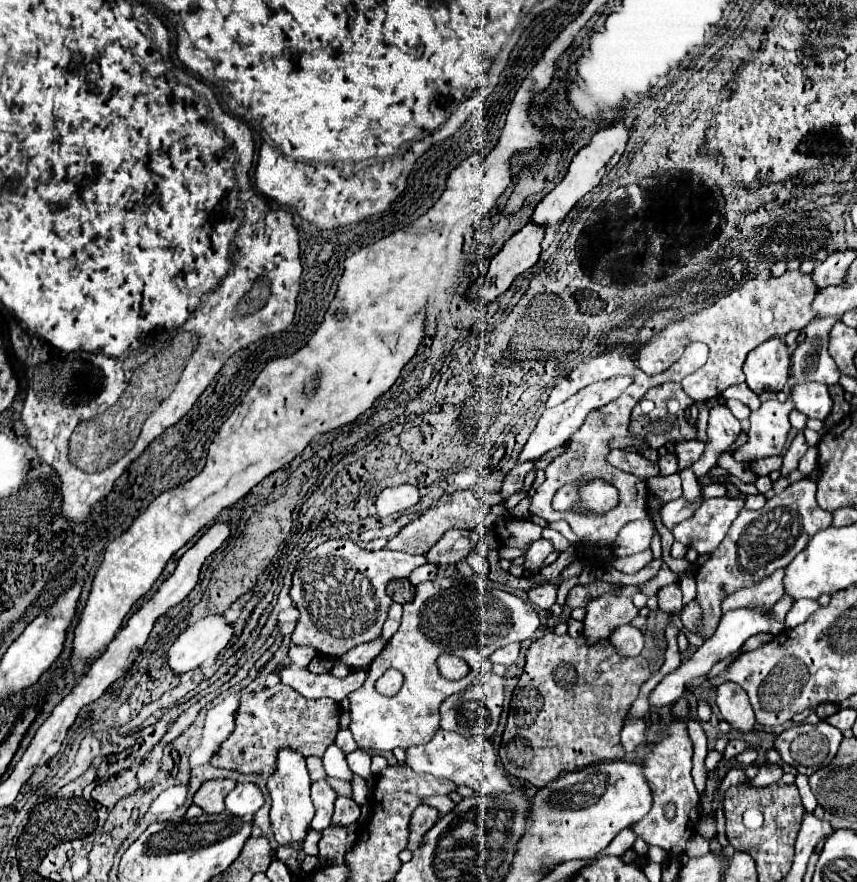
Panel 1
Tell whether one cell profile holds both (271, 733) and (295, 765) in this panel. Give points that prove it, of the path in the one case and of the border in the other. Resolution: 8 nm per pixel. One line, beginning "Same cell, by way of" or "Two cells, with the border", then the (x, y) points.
Two cells, with the border (268, 778), (276, 771), (278, 754), (284, 748), (290, 748), (290, 750), (298, 751), (306, 759)

